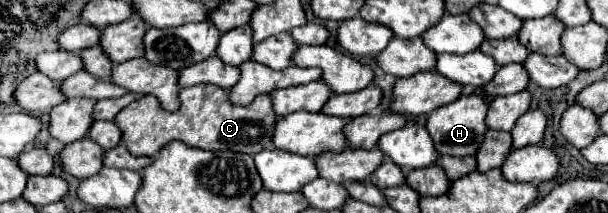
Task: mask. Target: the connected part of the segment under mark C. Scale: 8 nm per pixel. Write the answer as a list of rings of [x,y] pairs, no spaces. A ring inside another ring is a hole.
[[[195,85],[181,89],[181,109],[171,113],[163,111],[159,101],[151,95],[145,95],[123,109],[115,123],[123,131],[123,143],[133,155],[153,157],[169,141],[183,141],[191,147],[221,151],[233,149],[237,153],[255,155],[263,149],[271,149],[271,133],[275,131],[277,115],[271,105],[271,95],[259,95],[251,105],[231,105],[227,101],[227,91],[217,85]]]

